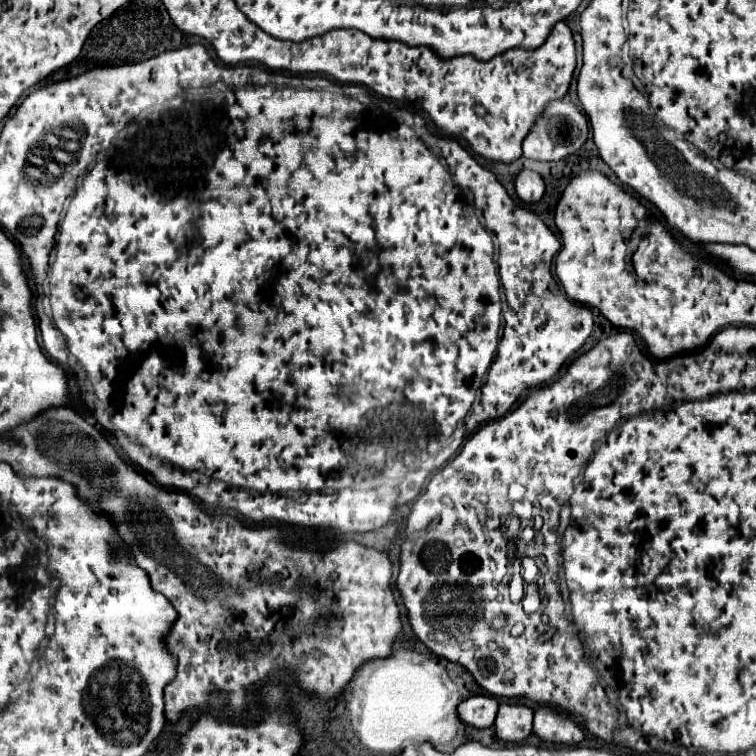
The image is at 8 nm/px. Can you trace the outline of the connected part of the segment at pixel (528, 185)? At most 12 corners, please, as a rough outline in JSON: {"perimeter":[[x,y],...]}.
{"perimeter":[[534,171],[516,175],[516,193],[524,203],[544,195],[544,181]]}

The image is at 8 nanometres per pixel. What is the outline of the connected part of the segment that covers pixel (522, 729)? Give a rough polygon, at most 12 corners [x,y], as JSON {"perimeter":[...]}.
{"perimeter":[[500,705],[494,723],[502,741],[532,733],[532,709]]}

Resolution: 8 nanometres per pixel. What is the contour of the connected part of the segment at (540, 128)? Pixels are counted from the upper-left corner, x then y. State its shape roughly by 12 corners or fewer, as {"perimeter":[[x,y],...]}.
{"perimeter":[[552,101],[524,139],[524,157],[560,161],[588,139],[586,115]]}

